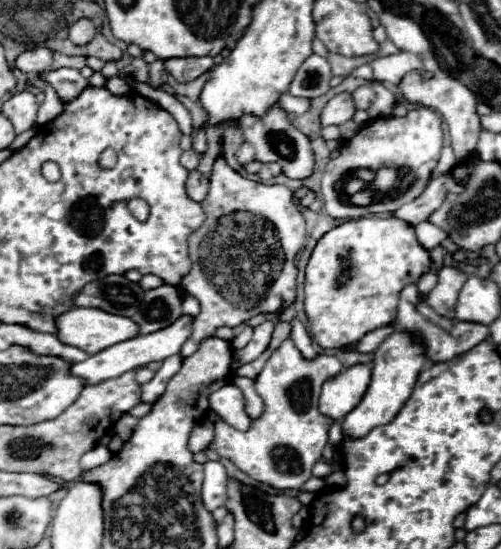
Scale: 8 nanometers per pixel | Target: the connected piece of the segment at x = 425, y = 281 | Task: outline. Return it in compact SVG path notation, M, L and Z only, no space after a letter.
M433 267L427 275L423 275L423 279L419 279L417 289L419 289L419 293L421 293L423 297L427 297L427 293L435 287L435 283L437 283L437 269Z

